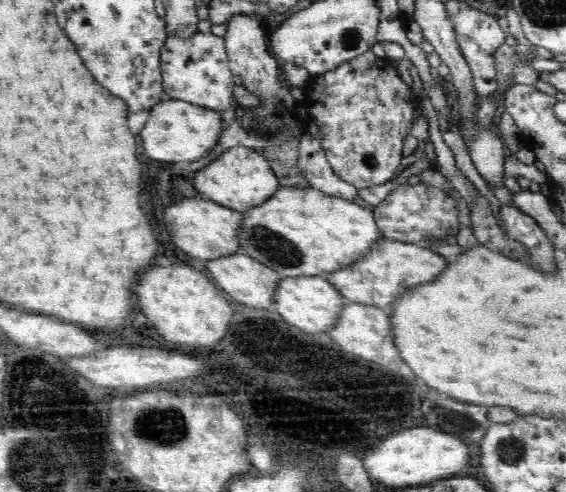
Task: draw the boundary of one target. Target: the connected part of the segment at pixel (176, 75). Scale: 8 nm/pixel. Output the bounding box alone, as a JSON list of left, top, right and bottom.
[161,33,237,126]

